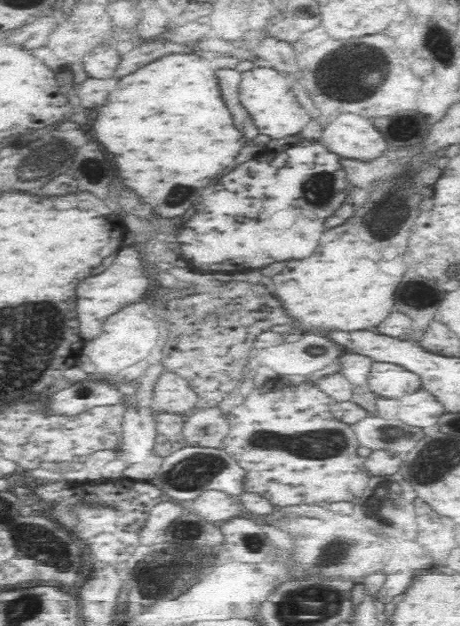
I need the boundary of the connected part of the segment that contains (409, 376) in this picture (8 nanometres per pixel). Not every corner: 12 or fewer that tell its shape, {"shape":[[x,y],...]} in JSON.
{"shape":[[373,363],[363,394],[394,404],[421,388],[417,374]]}

